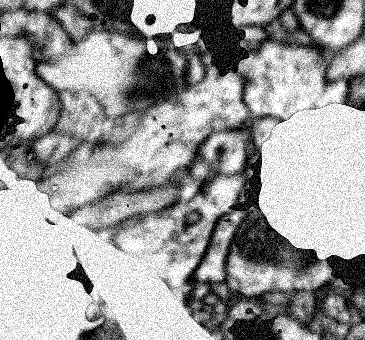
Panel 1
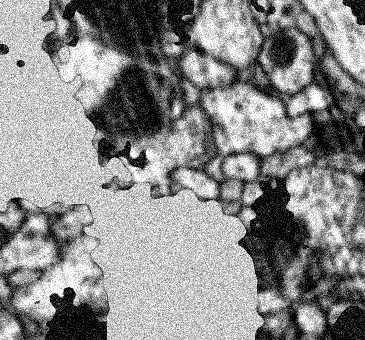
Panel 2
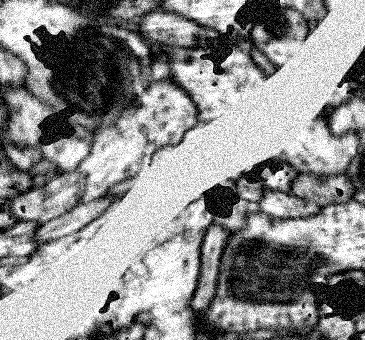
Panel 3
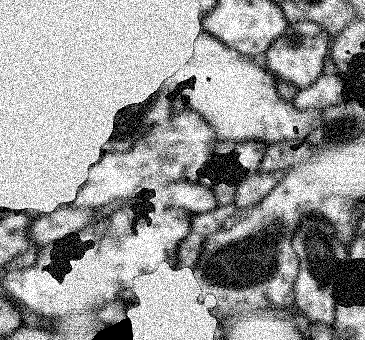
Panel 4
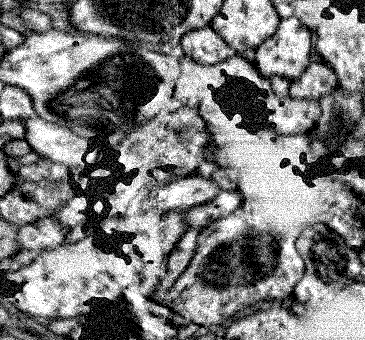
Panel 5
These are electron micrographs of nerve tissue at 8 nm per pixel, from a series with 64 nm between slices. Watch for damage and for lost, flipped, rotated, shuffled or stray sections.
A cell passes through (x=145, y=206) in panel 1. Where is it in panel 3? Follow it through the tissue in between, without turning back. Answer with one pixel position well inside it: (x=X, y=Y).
(x=69, y=223)

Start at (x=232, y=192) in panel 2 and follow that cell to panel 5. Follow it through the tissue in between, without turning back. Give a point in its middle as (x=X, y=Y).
(x=227, y=178)

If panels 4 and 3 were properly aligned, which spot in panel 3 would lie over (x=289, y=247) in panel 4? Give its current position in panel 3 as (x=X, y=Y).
(x=318, y=274)

